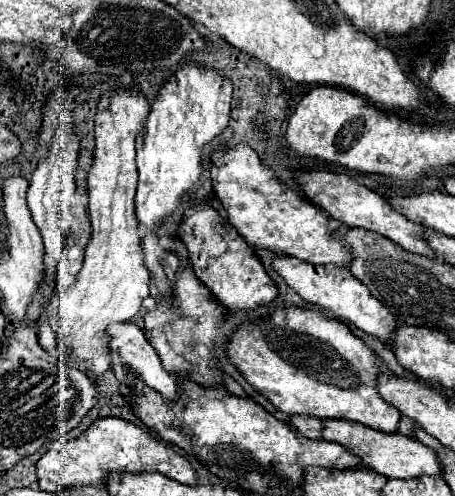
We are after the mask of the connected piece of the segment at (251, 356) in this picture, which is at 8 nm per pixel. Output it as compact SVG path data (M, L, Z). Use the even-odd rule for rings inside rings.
M288 305L276 309L270 317L260 317L252 323L242 323L230 335L230 343L226 349L232 365L242 373L242 377L276 409L286 415L312 415L318 419L350 419L358 421L366 427L394 433L398 429L400 413L388 405L376 391L378 373L382 371L382 359L358 339L348 325L342 321L324 317L324 313L314 309L300 309L296 305Z

